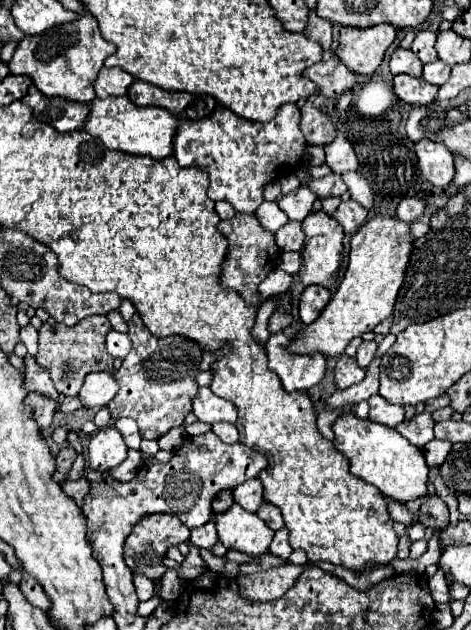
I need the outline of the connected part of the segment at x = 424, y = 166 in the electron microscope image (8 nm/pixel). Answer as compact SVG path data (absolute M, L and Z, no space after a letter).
M421 140L415 144L415 154L417 154L423 176L433 186L447 186L453 180L453 176L455 176L453 156L445 144Z

